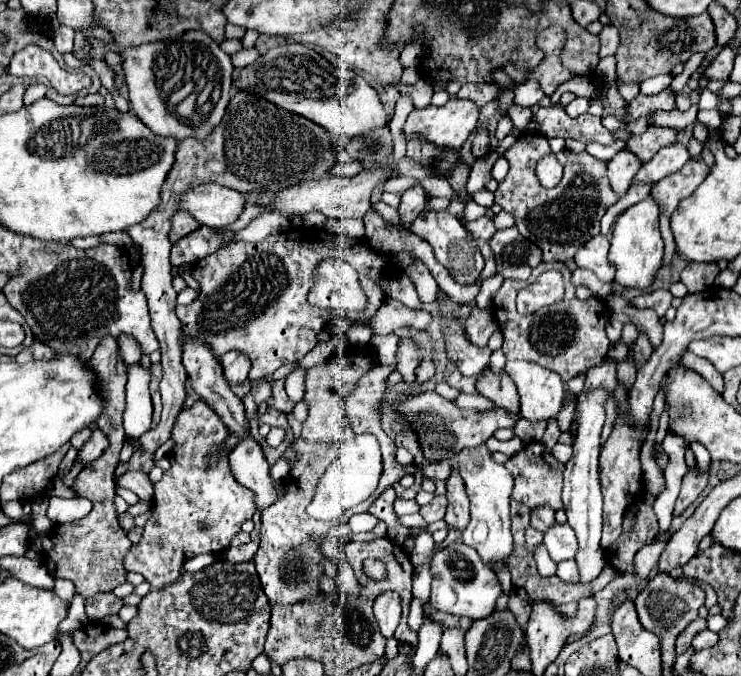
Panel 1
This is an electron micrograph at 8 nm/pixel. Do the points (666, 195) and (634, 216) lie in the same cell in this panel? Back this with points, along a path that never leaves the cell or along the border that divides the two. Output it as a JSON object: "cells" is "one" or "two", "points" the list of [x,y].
{"cells":"two","points":[[650,196],[653,196],[660,203],[660,215],[658,218],[658,224],[660,224],[660,232],[664,241],[664,257],[662,260],[662,267]]}

